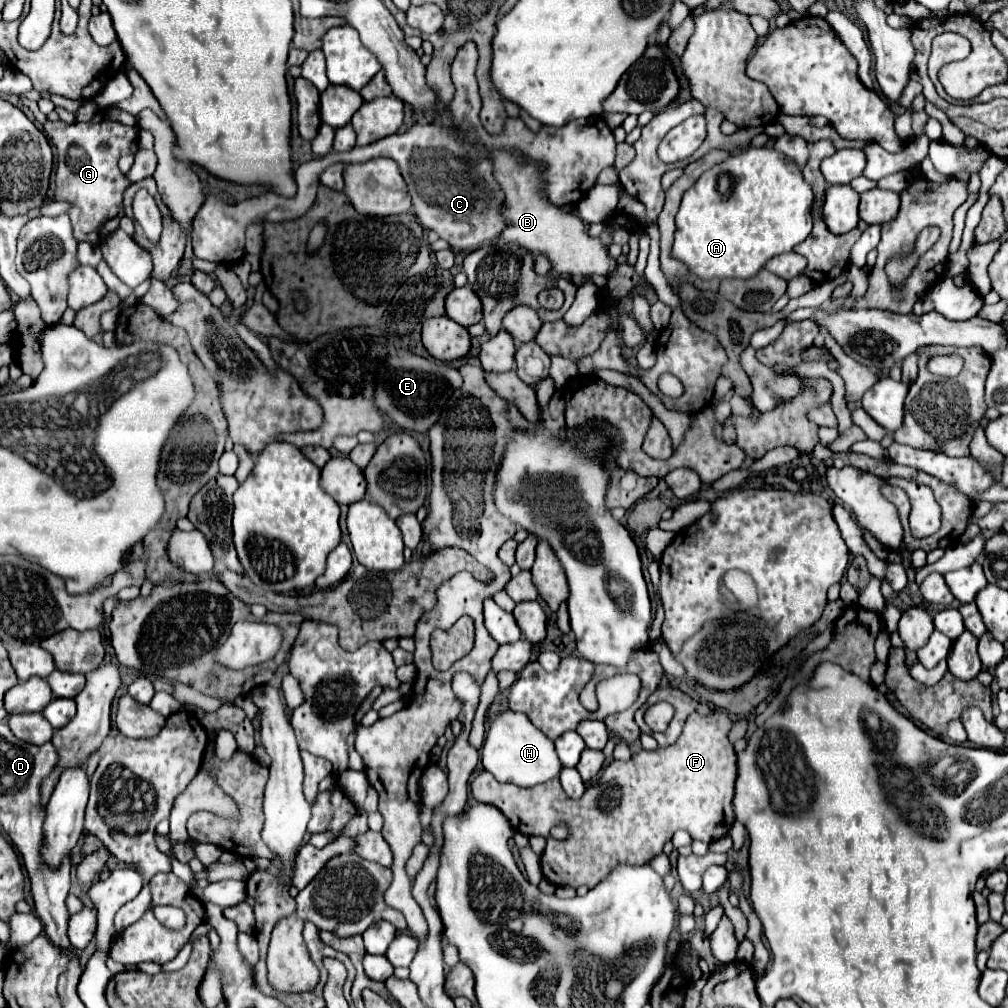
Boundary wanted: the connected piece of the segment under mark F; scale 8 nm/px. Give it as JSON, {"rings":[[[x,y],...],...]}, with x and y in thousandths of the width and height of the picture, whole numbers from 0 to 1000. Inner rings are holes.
{"rings":[[[709,703],[705,709],[686,707],[680,715],[678,727],[664,741],[652,741],[648,745],[636,743],[624,755],[606,755],[602,763],[582,781],[576,793],[564,793],[555,779],[555,773],[547,773],[539,779],[517,783],[509,777],[495,777],[487,767],[477,765],[469,777],[467,787],[475,797],[487,797],[495,801],[507,814],[509,822],[519,828],[541,828],[543,840],[537,848],[539,870],[551,880],[584,880],[588,882],[598,874],[612,858],[640,858],[658,844],[658,838],[666,834],[672,822],[680,822],[686,832],[697,836],[707,836],[723,826],[729,809],[725,801],[729,773],[731,773],[731,751],[721,727],[725,723],[725,713],[719,705]],[[551,818],[564,818],[564,832],[547,832],[545,822]]]}

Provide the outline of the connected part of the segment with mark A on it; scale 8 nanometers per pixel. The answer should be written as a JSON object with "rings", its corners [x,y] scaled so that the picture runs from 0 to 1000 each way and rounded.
{"rings":[[[743,146],[741,150],[727,152],[721,160],[699,170],[691,178],[691,182],[678,193],[678,201],[672,211],[672,229],[666,251],[672,259],[678,259],[684,265],[684,271],[697,279],[709,275],[745,277],[765,255],[785,249],[805,231],[805,203],[807,189],[799,182],[795,168],[789,166],[787,160],[783,160],[769,148]]]}

